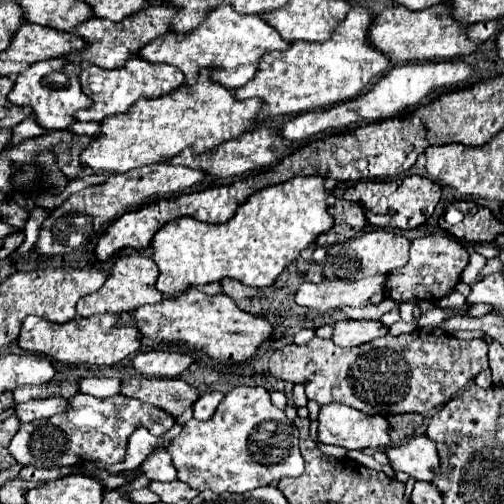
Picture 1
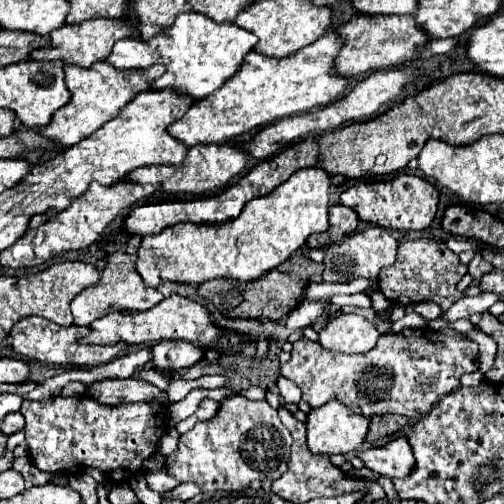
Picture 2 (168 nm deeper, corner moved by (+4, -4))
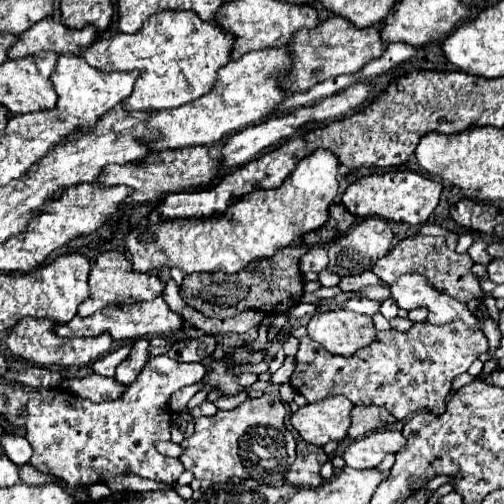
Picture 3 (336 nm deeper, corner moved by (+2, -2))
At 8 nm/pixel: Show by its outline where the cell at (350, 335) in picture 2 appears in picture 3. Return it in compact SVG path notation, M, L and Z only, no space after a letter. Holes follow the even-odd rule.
M339 308L317 312L307 324L307 334L331 354L351 356L359 348L369 346L375 340L377 330L371 316Z

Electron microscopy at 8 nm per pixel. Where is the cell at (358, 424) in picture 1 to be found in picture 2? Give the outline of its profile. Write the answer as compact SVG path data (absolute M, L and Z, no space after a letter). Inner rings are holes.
M327 402L319 408L313 408L307 418L307 446L313 454L347 454L353 450L359 450L365 442L367 430L369 430L369 418L361 414L351 414L347 406L341 402Z

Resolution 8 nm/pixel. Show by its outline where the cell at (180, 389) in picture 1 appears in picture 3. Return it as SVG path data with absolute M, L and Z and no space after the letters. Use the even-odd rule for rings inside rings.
M91 374L85 378L63 378L57 386L61 390L69 390L75 396L93 400L93 402L105 402L105 400L117 400L119 394L125 390L123 384L115 382L113 378L105 378L99 374Z

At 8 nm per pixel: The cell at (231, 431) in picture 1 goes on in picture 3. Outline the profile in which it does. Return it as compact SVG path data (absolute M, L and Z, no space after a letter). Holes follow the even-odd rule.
M263 394L255 400L245 400L235 410L219 410L211 418L197 418L193 434L181 442L181 462L195 478L211 484L227 482L233 476L253 478L263 484L281 484L289 466L295 460L295 438L285 426L285 406L279 398Z

